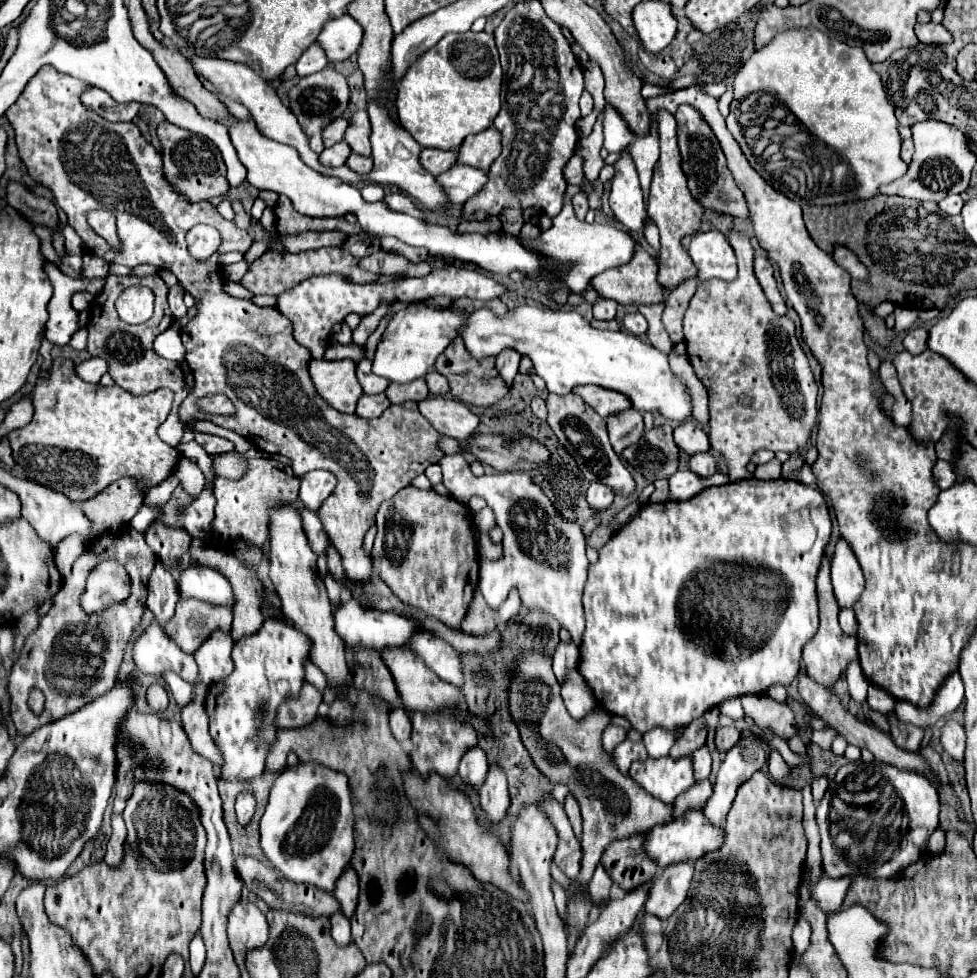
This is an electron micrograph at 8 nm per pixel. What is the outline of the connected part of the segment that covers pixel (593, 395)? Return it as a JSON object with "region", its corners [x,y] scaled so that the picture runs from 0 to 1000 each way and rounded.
{"region":[[[591,395],[589,403],[593,403],[613,425],[621,427],[625,423],[636,423],[638,419],[646,417],[646,409],[640,403],[629,399],[621,399],[615,395]]]}

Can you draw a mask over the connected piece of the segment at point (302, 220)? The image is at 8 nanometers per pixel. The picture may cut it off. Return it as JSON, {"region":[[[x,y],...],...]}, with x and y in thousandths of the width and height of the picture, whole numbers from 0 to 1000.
{"region":[[[286,200],[281,209],[281,221],[286,241],[302,241],[312,235],[349,235],[353,239],[367,237],[367,229],[359,229],[353,223],[314,223],[312,219],[302,219],[302,213],[290,200]]]}

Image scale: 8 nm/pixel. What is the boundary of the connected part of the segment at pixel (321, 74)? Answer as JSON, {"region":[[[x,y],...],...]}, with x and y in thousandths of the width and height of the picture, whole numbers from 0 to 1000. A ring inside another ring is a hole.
{"region":[[[335,67],[335,70],[327,72],[327,74],[322,74],[322,76],[306,80],[298,88],[298,92],[296,92],[296,110],[304,119],[308,131],[316,139],[320,155],[324,155],[324,157],[329,157],[331,151],[333,151],[331,149],[331,139],[329,139],[331,129],[341,125],[343,121],[351,119],[355,108],[357,108],[357,88],[355,88],[355,82],[341,67]]]}

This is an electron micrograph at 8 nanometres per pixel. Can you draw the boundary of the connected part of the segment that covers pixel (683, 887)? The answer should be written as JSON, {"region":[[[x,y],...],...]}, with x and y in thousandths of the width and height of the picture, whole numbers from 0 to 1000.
{"region":[[[693,881],[677,888],[668,898],[660,933],[672,937],[675,941],[683,941],[703,918],[709,885],[709,881]]]}

